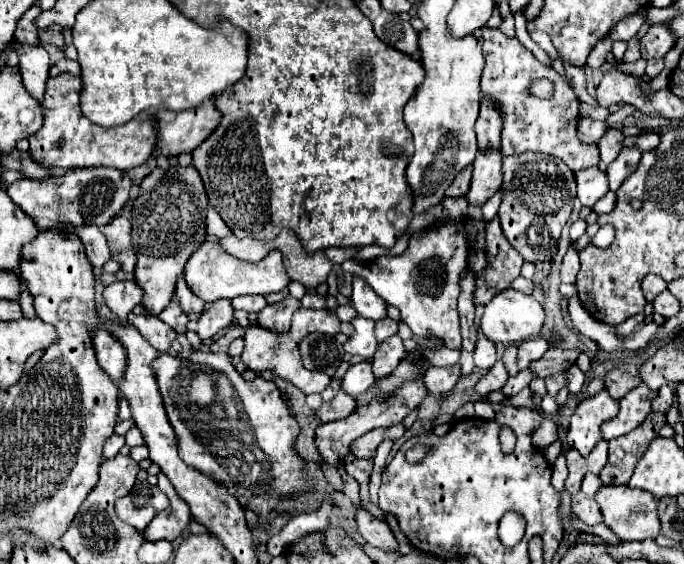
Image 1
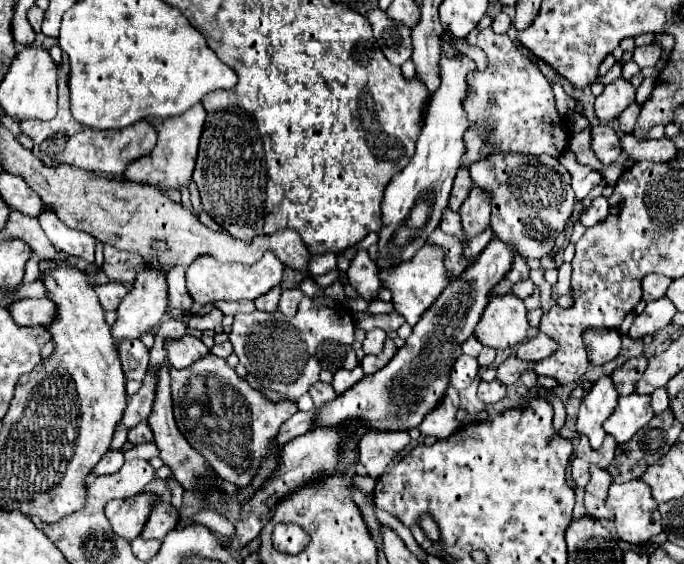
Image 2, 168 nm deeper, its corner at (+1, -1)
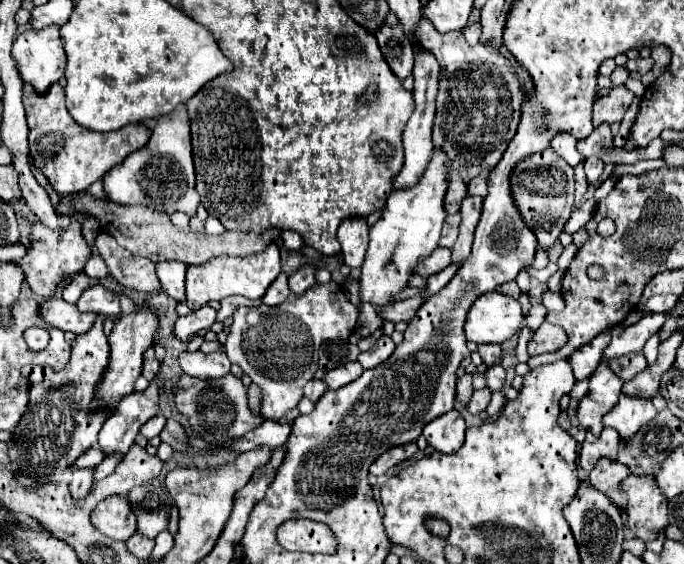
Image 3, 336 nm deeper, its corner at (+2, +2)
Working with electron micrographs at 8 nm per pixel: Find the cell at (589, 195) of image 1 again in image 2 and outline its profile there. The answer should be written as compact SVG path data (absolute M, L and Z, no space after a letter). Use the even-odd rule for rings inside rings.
M565 150L563 156L559 156L559 162L569 170L569 174L573 176L573 190L577 194L577 200L583 200L599 182L601 182L601 172L593 170L589 166L581 166L575 160L575 154Z

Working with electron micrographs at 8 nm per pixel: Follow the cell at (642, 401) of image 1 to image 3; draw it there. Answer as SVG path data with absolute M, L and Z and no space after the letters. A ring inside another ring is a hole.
M620 395L618 403L606 413L604 427L612 427L618 431L622 439L630 439L642 425L656 417L656 409L650 399L644 397L628 397Z

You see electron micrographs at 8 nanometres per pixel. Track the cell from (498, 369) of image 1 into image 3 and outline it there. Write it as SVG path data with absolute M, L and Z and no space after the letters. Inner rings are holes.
M488 387L474 391L474 395L472 395L470 403L468 403L468 411L474 413L474 415L476 415L476 413L482 413L482 411L488 407L490 399L492 399L492 391L490 391Z

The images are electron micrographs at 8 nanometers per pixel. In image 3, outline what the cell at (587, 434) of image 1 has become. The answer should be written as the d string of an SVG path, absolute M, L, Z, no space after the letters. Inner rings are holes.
M608 363L598 365L590 377L588 395L578 401L578 421L582 429L590 429L594 435L602 433L602 417L618 401L622 383L624 381L610 371Z

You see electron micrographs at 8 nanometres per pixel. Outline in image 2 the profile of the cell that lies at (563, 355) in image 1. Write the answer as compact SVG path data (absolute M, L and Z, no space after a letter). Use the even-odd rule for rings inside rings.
M509 356L509 358L497 368L497 380L503 382L505 386L515 384L517 378L521 376L521 372L527 370L527 368L533 368L533 366L535 366L533 362L523 362L523 360L517 360L515 356Z

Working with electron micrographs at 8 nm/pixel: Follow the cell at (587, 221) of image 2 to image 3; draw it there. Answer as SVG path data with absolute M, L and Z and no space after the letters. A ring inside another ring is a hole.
M594 199L584 201L580 207L574 209L574 213L572 213L570 221L566 223L566 229L564 229L564 231L568 231L568 233L576 233L576 231L580 231L580 229L592 219L594 211L596 211L596 201L594 201Z

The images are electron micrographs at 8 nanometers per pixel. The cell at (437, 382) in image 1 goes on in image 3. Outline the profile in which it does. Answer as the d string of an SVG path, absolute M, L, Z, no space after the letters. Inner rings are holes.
M452 409L450 413L444 413L442 417L430 421L424 429L426 441L440 453L456 453L464 443L464 419L462 415Z

